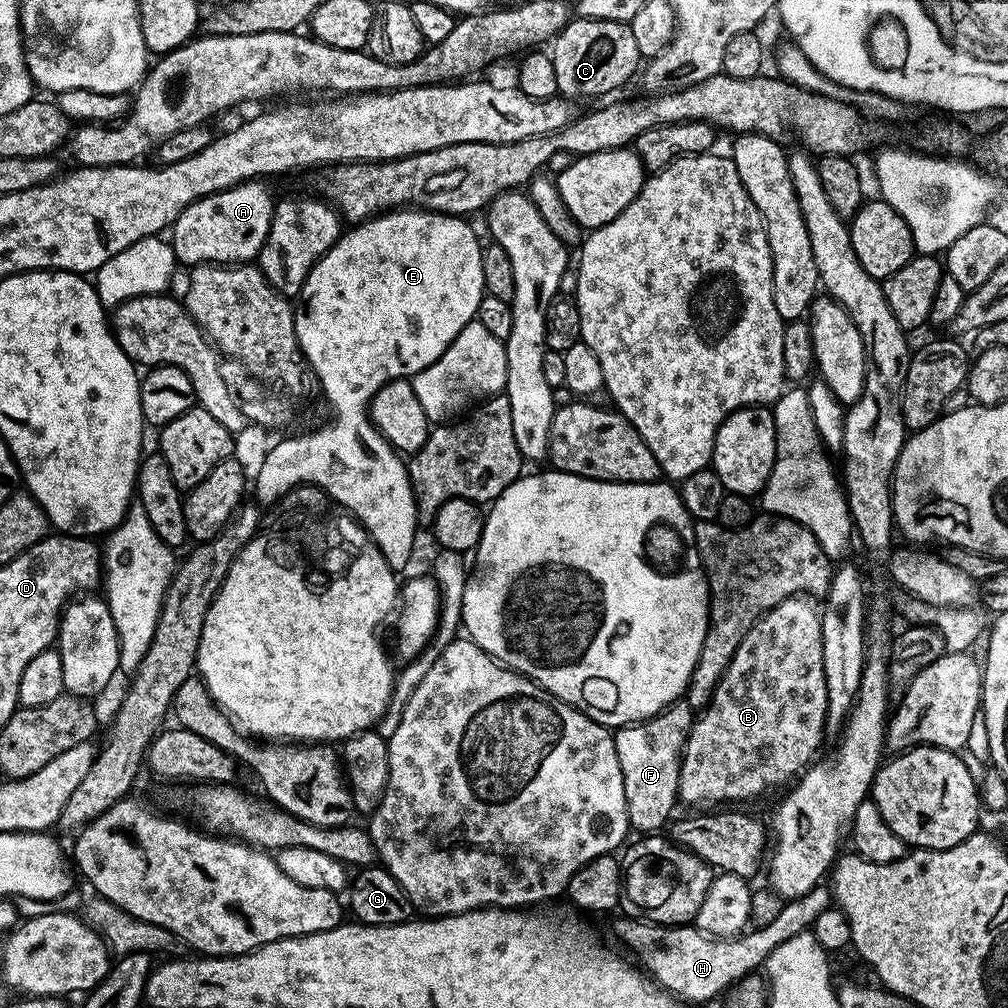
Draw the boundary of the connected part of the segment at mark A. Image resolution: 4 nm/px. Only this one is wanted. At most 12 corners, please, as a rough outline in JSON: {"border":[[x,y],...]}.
{"border":[[260,182],[203,196],[171,225],[181,265],[259,257],[274,199]]}

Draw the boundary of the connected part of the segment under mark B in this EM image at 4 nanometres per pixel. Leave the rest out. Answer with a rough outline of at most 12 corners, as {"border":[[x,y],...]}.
{"border":[[783,600],[693,719],[683,803],[746,800],[826,736],[821,613]]}

